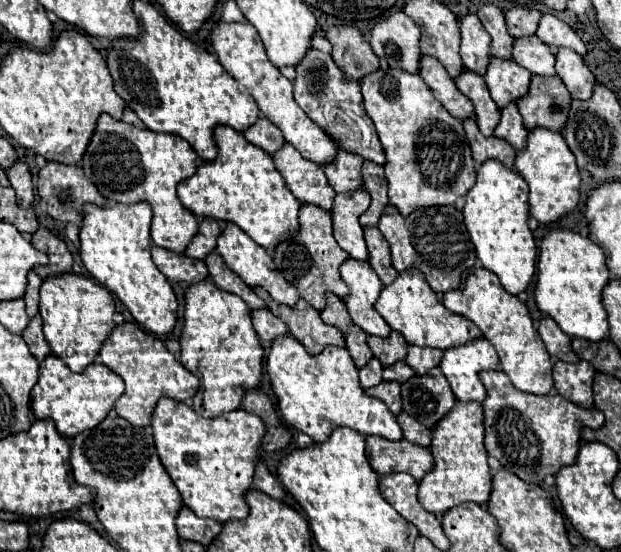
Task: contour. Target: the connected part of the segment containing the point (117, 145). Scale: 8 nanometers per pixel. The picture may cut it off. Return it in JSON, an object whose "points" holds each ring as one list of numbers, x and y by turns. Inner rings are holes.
{"points":[[107,114,99,116,95,136,91,138,91,144,87,146,87,152,83,156,85,176,99,188,99,192,107,200,117,204,151,204,153,244,177,254,185,252,191,238,199,230,197,216,191,214,177,198,177,184,191,178,197,172,197,166,197,154,183,138,139,130]]}

